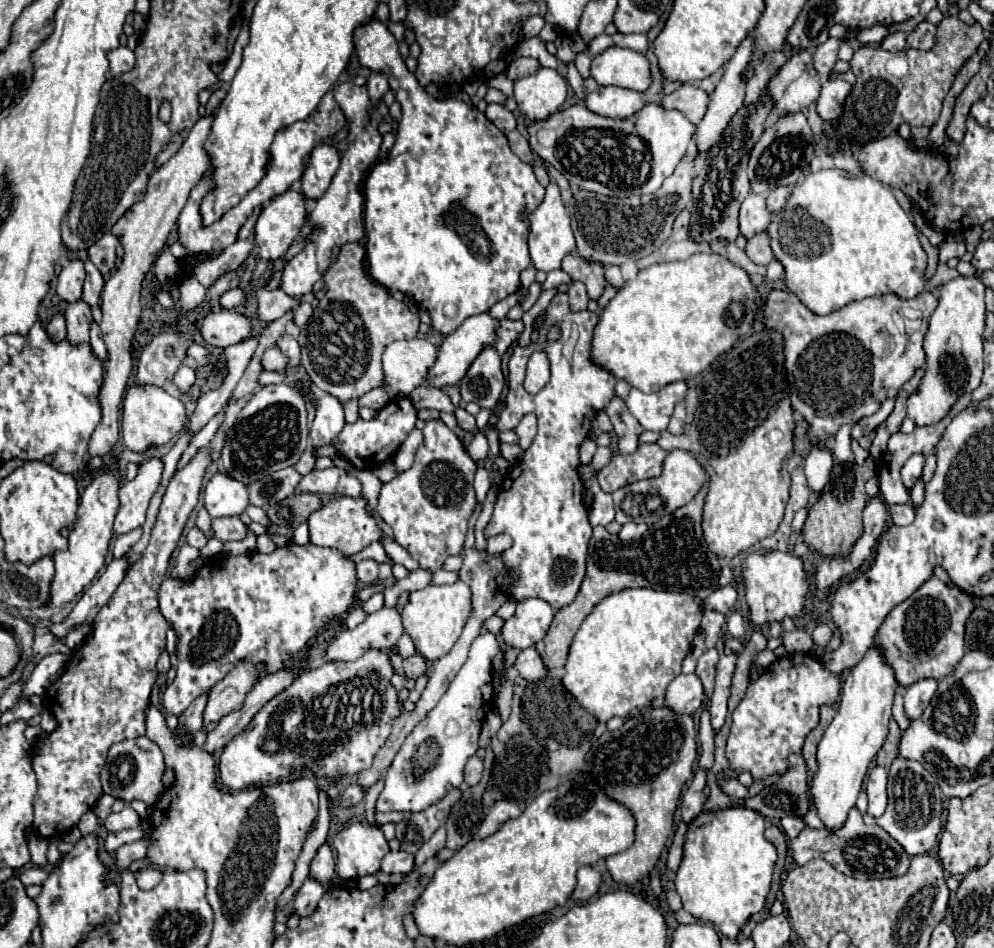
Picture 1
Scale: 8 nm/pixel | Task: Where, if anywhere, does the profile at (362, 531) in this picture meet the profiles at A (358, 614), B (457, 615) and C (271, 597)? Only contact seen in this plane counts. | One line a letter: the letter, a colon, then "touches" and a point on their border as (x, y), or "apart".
A: apart
B: apart
C: touches (331, 547)

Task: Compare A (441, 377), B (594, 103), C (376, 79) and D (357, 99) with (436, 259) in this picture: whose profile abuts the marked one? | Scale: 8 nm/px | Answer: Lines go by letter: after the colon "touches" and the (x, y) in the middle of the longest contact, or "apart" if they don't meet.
A: touches (465, 319)
B: apart
C: touches (382, 73)
D: touches (363, 214)

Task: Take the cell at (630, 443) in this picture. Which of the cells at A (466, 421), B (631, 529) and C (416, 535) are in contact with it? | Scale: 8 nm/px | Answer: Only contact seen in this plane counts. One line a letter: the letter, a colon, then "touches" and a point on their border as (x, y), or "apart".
A: apart
B: apart
C: apart

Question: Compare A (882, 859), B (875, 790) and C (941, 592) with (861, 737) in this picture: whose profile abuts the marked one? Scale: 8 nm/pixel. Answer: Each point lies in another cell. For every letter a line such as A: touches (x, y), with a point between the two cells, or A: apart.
A: touches (844, 822)
B: touches (864, 779)
C: touches (887, 664)

